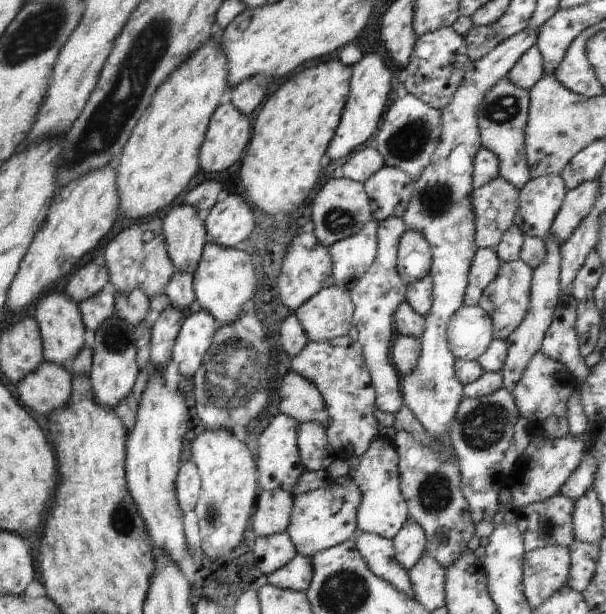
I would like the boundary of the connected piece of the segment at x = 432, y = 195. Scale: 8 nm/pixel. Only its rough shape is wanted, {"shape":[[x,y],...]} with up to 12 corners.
{"shape":[[517,32],[472,62],[402,219],[431,247],[431,310],[403,402],[447,438],[463,400],[447,324],[475,242],[477,110],[537,42]]}

